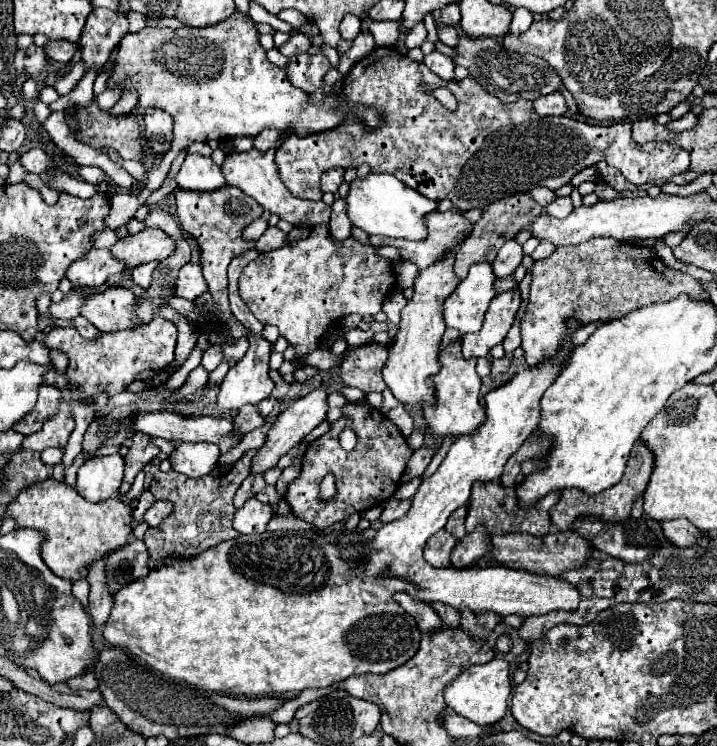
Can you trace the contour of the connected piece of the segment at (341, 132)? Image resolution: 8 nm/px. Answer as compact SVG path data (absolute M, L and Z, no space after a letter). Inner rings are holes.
M378 46L368 56L358 60L348 76L344 76L342 82L344 90L344 122L332 130L306 134L304 138L290 136L282 142L282 146L276 150L276 166L280 180L286 184L292 196L302 200L320 200L320 174L328 168L348 168L348 166L360 166L362 162L370 164L374 172L390 172L400 182L408 184L422 196L430 200L452 200L456 210L472 210L480 208L486 210L492 202L520 194L530 192L536 186L546 186L550 190L558 190L564 184L572 180L574 174L580 170L594 166L600 160L606 160L612 168L620 170L626 180L630 180L636 186L642 184L662 184L672 180L676 174L684 174L690 166L690 156L680 146L674 146L672 142L648 142L648 144L636 144L632 140L632 124L630 122L614 122L610 126L594 126L586 122L578 122L570 116L546 116L540 118L534 112L534 104L530 100L518 100L514 104L502 104L496 96L488 94L478 82L472 78L464 78L462 82L456 80L440 80L436 74L432 74L424 64L410 60L408 56L400 54L396 48ZM420 84L428 84L430 88L446 86L458 100L456 110L444 108L434 96L422 92ZM354 108L374 108L380 114L382 124L374 130L368 130L360 116L354 112Z

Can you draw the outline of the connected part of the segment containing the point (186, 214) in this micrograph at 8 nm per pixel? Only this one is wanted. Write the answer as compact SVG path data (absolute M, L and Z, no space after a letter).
M222 186L220 190L208 192L208 194L198 194L198 192L188 192L188 190L174 190L176 194L176 214L186 232L190 232L200 248L200 266L202 274L208 282L210 294L214 298L214 306L210 314L218 318L220 324L226 324L232 316L230 304L228 304L228 278L226 278L226 268L234 256L244 252L246 248L254 248L254 242L244 242L242 240L242 230L256 218L262 216L262 208L254 198L244 194L236 186Z

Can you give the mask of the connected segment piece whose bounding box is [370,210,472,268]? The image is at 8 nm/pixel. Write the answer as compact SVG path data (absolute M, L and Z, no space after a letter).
M456 210L448 212L432 212L426 218L428 238L422 242L412 242L404 238L389 238L381 235L371 235L370 243L378 246L394 246L400 250L400 258L416 264L418 268L426 268L432 262L440 260L446 250L456 248L464 236L472 232L472 224L464 220Z

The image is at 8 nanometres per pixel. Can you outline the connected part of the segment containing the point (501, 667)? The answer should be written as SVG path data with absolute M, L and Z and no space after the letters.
M494 658L486 664L478 664L478 666L464 670L444 690L444 698L446 698L446 706L452 708L456 714L472 720L474 724L484 726L484 724L496 724L502 720L502 716L506 714L506 708L508 708L510 692L512 692L512 686L510 686L508 662L502 658Z

